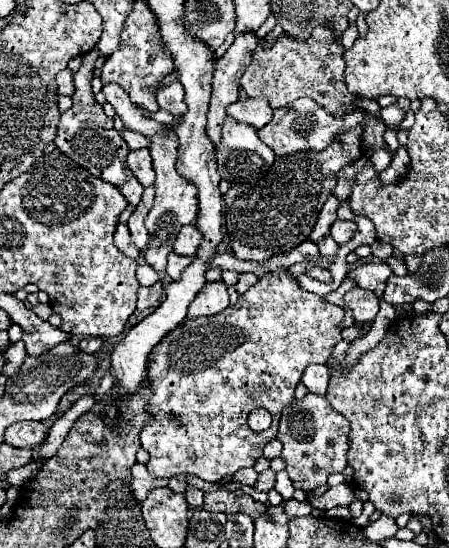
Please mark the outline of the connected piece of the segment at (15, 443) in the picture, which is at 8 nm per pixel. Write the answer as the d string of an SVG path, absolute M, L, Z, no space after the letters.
M28 421L28 423L14 423L6 429L4 441L12 447L22 449L36 449L44 443L44 437L48 437L48 425L42 421Z

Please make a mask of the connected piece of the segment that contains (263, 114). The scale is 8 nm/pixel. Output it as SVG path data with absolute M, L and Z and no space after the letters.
M246 99L236 101L226 109L228 117L238 123L248 123L252 127L264 127L272 119L272 109L266 99Z

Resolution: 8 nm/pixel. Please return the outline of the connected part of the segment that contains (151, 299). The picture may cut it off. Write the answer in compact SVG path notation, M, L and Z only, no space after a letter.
M154 283L150 287L140 287L138 289L138 311L144 311L148 307L156 307L162 295L162 283Z

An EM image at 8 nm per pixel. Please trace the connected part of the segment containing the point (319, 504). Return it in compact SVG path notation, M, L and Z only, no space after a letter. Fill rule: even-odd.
M344 481L336 487L328 489L322 497L312 497L312 499L308 497L308 501L312 503L312 507L322 509L322 511L328 511L332 507L348 507L350 503L356 501L356 489L354 489L354 485Z

